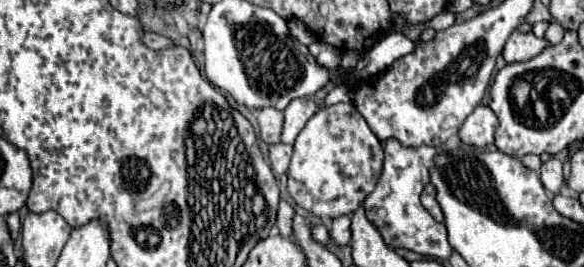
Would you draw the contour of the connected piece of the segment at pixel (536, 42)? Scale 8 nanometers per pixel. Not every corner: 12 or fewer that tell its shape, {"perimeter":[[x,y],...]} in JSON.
{"perimeter":[[516,29],[502,49],[506,63],[536,57],[546,39]]}

